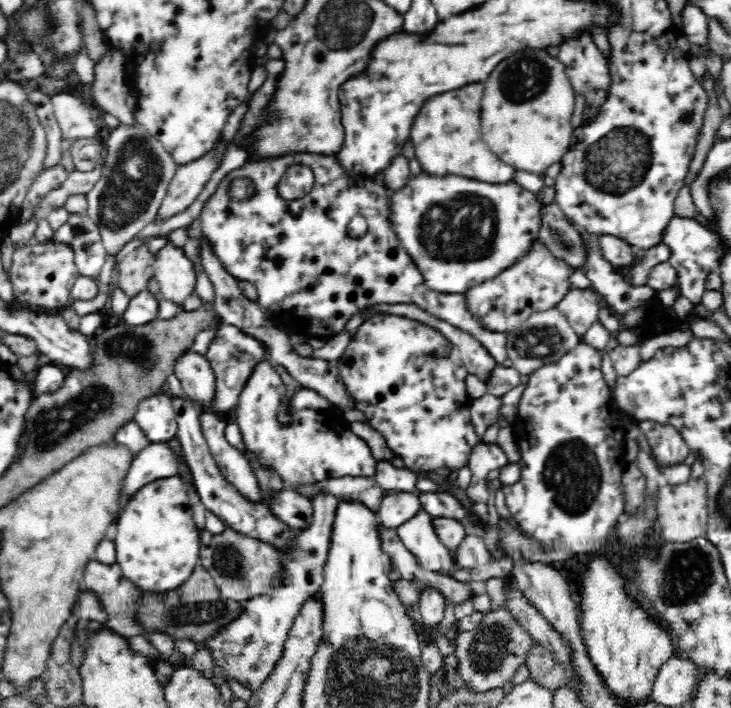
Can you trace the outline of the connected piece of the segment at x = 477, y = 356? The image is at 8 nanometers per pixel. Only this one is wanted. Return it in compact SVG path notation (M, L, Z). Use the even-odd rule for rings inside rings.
M414 303L374 304L374 306L366 306L362 312L356 312L356 314L352 314L352 316L350 316L350 320L348 320L348 324L344 326L343 330L353 337L353 335L358 331L358 327L368 318L369 314L372 312L401 315L408 317L409 319L422 321L422 323L427 324L434 329L438 329L444 338L448 339L454 346L456 346L456 348L458 348L458 352L461 356L462 362L464 363L464 366L466 367L466 371L468 371L470 374L476 375L480 380L483 380L484 382L489 380L490 374L499 365L497 360L491 354L488 354L488 350L484 348L484 345L478 342L478 340L474 339L472 335L465 333L464 331L452 326L451 324L448 324L448 322L444 320L440 320L439 318L432 316L432 314L426 312L426 310L422 310L420 306Z

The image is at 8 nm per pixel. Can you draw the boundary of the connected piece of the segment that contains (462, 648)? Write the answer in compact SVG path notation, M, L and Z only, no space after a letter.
M504 604L484 613L482 621L473 630L458 631L454 644L461 679L465 684L477 688L478 692L484 692L490 688L502 688L508 680L512 680L518 667L527 661L528 653L536 642L534 637L518 625Z

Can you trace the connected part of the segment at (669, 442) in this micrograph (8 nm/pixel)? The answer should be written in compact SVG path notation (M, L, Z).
M642 420L638 423L646 435L652 456L660 460L660 466L684 463L691 450L675 426L660 424L653 420Z

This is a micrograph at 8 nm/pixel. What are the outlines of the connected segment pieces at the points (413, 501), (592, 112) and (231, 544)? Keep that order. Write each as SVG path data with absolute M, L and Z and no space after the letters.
M386 491L379 504L377 517L385 529L398 529L422 509L415 493Z
M582 36L578 40L570 40L570 44L562 44L560 48L560 62L566 64L566 74L574 89L574 94L584 96L586 110L583 112L582 125L589 125L597 120L600 115L598 106L604 106L605 100L609 98L612 77L610 77L609 63L607 57L596 48L590 36Z
M206 528L200 529L200 544L200 565L216 580L222 598L242 601L270 589L270 576L279 564L279 552L273 545L230 528L222 534L212 534Z

